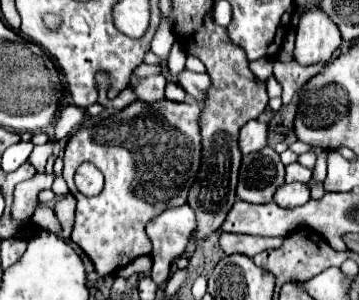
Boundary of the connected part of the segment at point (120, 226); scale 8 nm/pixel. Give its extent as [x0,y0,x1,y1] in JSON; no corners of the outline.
[63,101,201,275]

